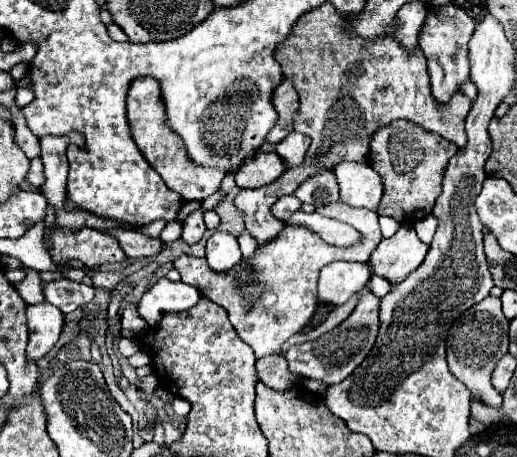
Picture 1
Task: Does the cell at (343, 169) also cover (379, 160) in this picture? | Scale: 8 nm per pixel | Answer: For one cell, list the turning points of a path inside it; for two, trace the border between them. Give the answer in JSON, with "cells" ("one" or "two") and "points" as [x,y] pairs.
{"cells":"two","points":[[367,160],[370,167],[380,175],[383,183],[382,200],[377,212]]}

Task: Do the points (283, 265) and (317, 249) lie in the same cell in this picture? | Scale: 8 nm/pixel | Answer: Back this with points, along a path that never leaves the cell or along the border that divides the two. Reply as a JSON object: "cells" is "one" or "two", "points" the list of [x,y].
{"cells":"one","points":[[295,260]]}

